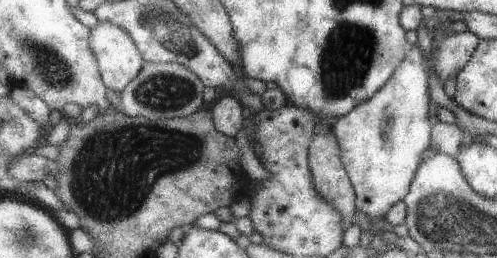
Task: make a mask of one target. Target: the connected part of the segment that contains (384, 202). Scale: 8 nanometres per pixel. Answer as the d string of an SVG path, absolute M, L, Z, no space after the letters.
M417 44L408 45L403 60L387 82L368 101L359 103L346 115L337 117L330 130L336 137L339 158L354 192L354 210L363 212L367 220L383 219L383 215L403 196L419 163L427 156L431 140L431 123L427 119L431 103L427 92L427 77L431 75L429 59L423 62Z

